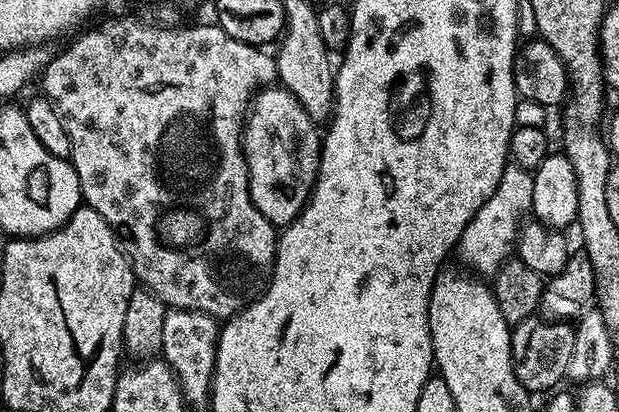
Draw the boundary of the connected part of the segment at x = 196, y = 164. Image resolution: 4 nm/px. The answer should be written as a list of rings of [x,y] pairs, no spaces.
[[[117,17],[114,21],[105,21],[102,25],[97,25],[94,29],[89,30],[83,34],[78,41],[73,41],[66,47],[62,53],[58,52],[53,60],[49,62],[48,67],[45,68],[44,73],[39,78],[39,84],[42,85],[44,96],[48,97],[50,101],[54,102],[57,107],[57,114],[61,116],[61,122],[65,125],[65,130],[69,136],[69,157],[75,175],[79,175],[79,187],[81,188],[82,202],[88,208],[99,211],[99,215],[103,215],[106,223],[113,228],[114,233],[117,234],[118,242],[123,246],[125,256],[129,259],[129,265],[133,269],[134,278],[144,288],[150,289],[154,295],[165,304],[166,307],[175,309],[198,309],[207,315],[218,319],[228,319],[241,312],[250,301],[254,300],[262,292],[263,286],[266,284],[267,278],[270,276],[273,268],[273,260],[277,254],[277,239],[279,236],[278,230],[270,225],[269,220],[257,210],[255,203],[249,194],[249,168],[245,162],[245,150],[243,148],[243,122],[249,112],[250,104],[258,92],[270,83],[277,81],[277,63],[272,56],[265,54],[264,48],[248,45],[239,39],[231,39],[231,35],[227,35],[227,31],[220,29],[216,23],[209,23],[209,25],[193,25],[190,29],[181,29],[182,27],[166,27],[160,23],[152,23],[148,25],[145,21],[136,21],[133,17]]]

